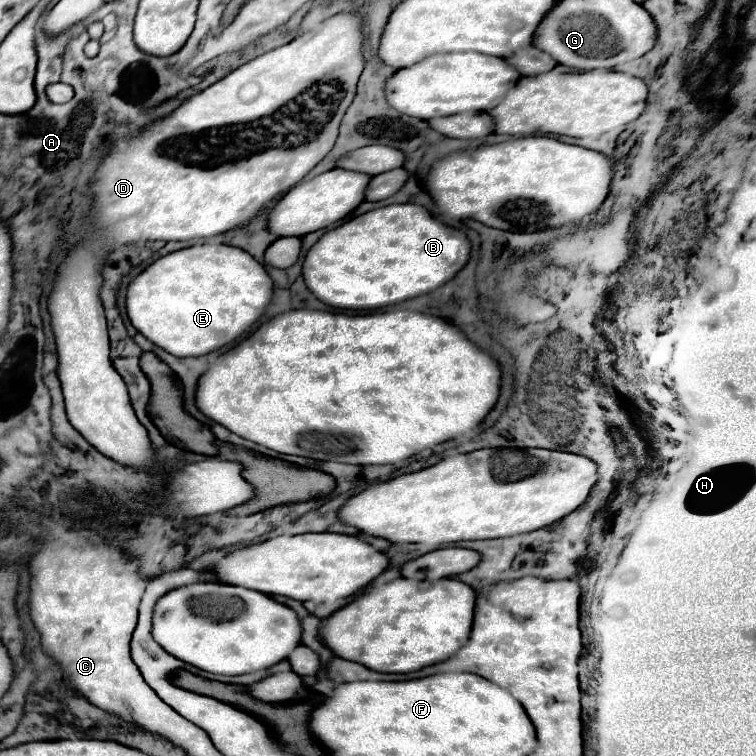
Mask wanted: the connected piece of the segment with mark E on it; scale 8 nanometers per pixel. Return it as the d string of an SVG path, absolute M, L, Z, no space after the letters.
M195 244L195 246L189 246L189 248L183 248L183 250L177 250L177 252L171 252L167 256L161 256L157 258L153 264L149 264L141 274L137 274L129 286L127 286L127 298L125 298L125 306L127 306L127 316L131 320L131 324L147 338L151 340L153 344L159 344L159 348L167 350L167 352L173 352L173 356L203 356L207 352L213 352L225 344L231 344L235 340L239 340L241 336L245 336L247 332L251 332L253 324L261 318L261 314L265 312L267 304L271 302L271 296L273 296L273 284L271 284L271 278L267 276L265 268L251 256L247 254L245 250L241 248L235 248L235 246L227 246L227 244Z

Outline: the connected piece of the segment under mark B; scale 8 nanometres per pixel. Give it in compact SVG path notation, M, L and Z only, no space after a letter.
M389 204L327 230L303 260L307 288L327 306L377 310L449 282L469 258L471 246L461 230L437 222L419 204Z

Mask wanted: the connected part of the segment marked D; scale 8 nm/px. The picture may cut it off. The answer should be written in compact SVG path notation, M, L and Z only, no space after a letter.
M335 14L333 18L321 22L319 26L315 26L313 30L309 30L307 34L291 40L289 44L275 48L243 66L239 66L237 70L233 70L231 74L227 74L223 80L215 82L213 86L205 88L199 94L193 94L191 98L187 98L177 110L173 110L171 114L155 120L153 124L145 126L143 130L129 134L123 140L117 140L109 154L99 162L95 174L91 176L91 184L89 190L93 194L93 204L89 208L87 214L87 230L83 232L81 240L73 246L73 250L67 254L67 258L61 262L57 276L55 276L55 284L53 290L49 294L49 316L51 316L51 330L55 336L55 346L57 346L57 378L61 382L61 390L63 390L63 398L65 398L65 410L67 410L67 418L73 424L73 428L77 428L77 432L81 432L81 436L85 436L85 440L89 444L93 444L99 452L105 452L105 456L113 456L119 460L119 464L125 466L133 466L137 470L149 470L153 466L153 448L147 436L147 430L139 424L139 420L135 418L135 412L131 408L129 402L129 394L127 394L127 386L123 382L123 378L117 374L117 370L111 364L109 358L109 338L107 338L107 322L105 322L105 314L103 314L103 306L101 306L101 298L99 298L99 290L103 284L103 276L101 276L101 268L105 262L105 256L123 246L123 244L131 244L131 242L139 242L139 240L193 240L193 238L211 238L215 234L223 234L231 228L237 228L241 224L245 224L249 218L253 218L267 202L273 202L277 198L281 198L289 188L293 188L297 182L303 180L303 176L333 148L335 140L337 140L337 132L339 132L339 122L345 114L345 110L349 108L349 104L355 98L355 86L357 80L363 72L363 56L361 56L361 42L363 42L363 34L359 32L359 16L355 14Z

